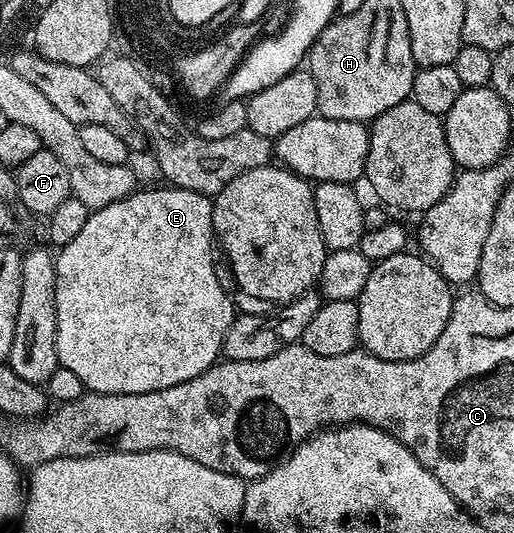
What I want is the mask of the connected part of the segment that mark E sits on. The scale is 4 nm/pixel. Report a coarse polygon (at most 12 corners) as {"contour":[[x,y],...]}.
{"contour":[[138,188],[56,255],[57,360],[95,394],[222,357],[207,194]]}

